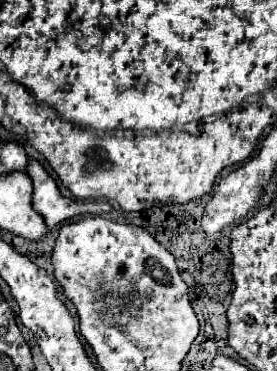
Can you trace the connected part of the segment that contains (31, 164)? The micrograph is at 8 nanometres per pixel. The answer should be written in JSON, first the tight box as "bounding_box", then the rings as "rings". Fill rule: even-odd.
{"bounding_box":[26,158,110,228],"rings":[[[28,158],[26,174],[34,186],[32,208],[36,208],[36,212],[44,218],[48,228],[62,224],[76,216],[88,216],[88,214],[100,216],[100,214],[110,212],[108,202],[78,202],[78,200],[68,202],[68,198],[60,194],[52,176],[34,158]]]}

